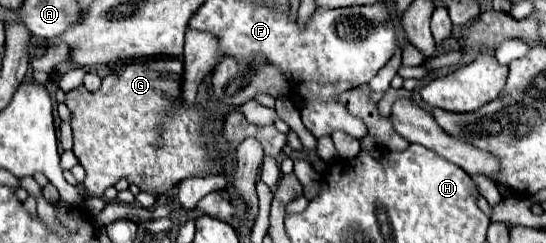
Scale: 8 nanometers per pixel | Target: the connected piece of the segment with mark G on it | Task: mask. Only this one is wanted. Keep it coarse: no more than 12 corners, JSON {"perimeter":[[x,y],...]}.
{"perimeter":[[182,59],[66,93],[84,197],[214,173]]}

